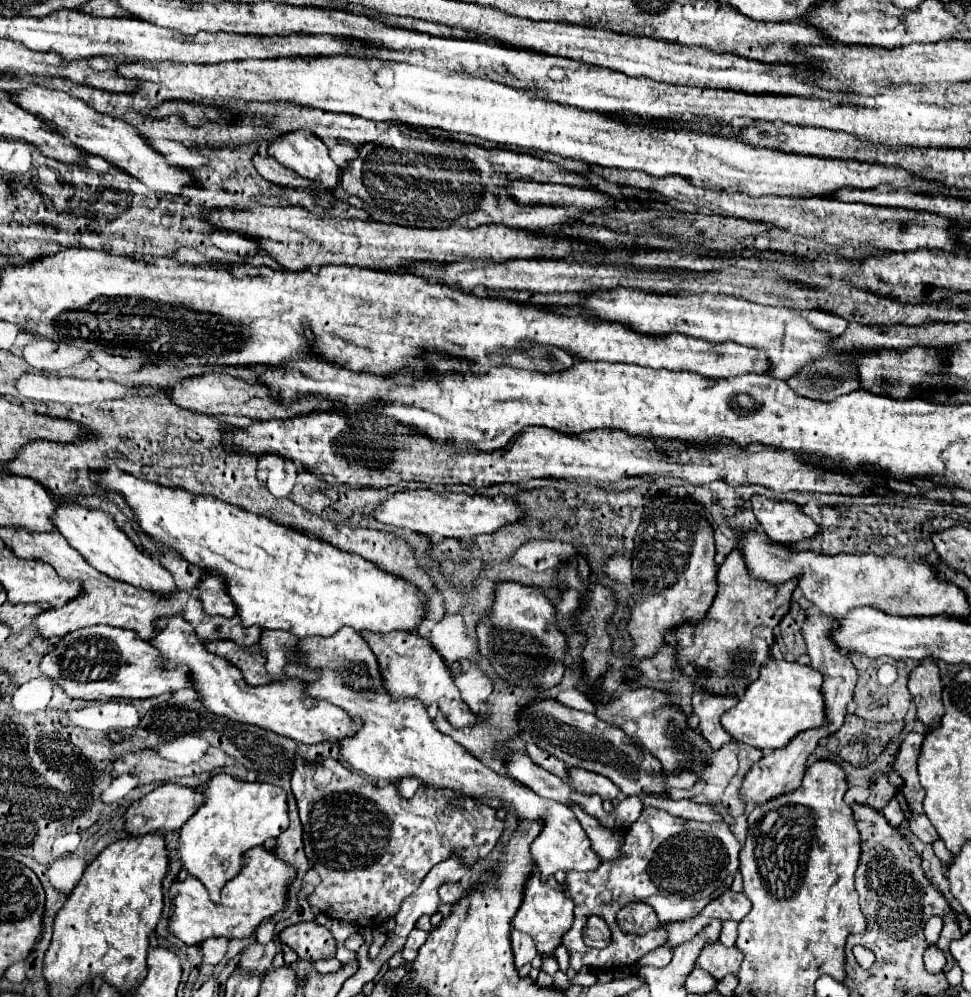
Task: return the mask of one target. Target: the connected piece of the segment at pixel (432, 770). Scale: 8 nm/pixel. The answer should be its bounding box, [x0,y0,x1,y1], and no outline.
[261,627,601,881]

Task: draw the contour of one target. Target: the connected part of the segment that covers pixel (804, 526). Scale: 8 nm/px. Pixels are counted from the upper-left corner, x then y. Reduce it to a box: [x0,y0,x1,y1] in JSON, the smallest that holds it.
[753,497,819,545]

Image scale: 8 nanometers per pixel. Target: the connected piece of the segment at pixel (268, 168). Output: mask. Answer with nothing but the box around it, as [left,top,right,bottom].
[253,155,309,189]

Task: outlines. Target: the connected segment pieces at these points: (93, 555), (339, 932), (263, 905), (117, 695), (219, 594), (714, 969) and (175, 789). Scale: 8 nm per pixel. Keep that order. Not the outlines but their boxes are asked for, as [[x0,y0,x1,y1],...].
[[53,501,177,595],[331,921,357,943],[169,847,297,945],[41,625,193,701],[197,575,237,617],[697,941,743,981],[125,785,205,835]]

